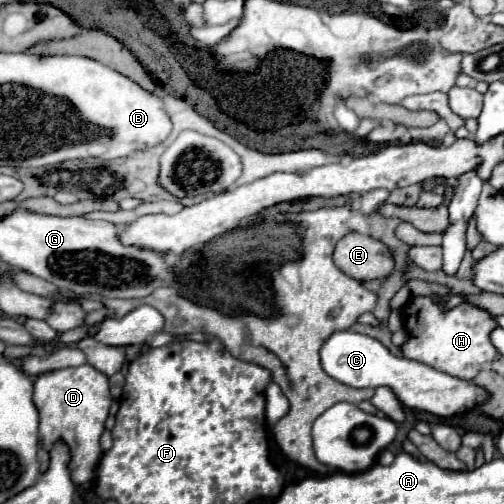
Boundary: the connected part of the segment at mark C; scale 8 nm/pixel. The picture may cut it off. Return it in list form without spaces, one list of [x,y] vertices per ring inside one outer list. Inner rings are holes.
[[[334,331],[320,347],[322,369],[336,381],[364,389],[364,387],[388,387],[394,391],[398,401],[410,409],[428,411],[438,417],[452,417],[456,413],[472,409],[472,399],[480,395],[480,387],[472,387],[468,381],[456,379],[448,373],[436,371],[424,363],[392,355],[374,337],[356,331]]]

